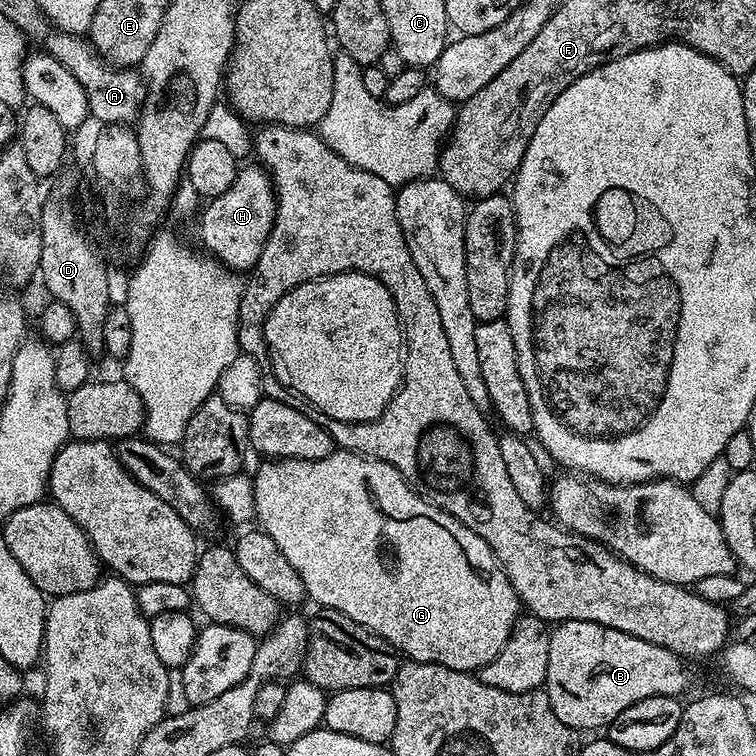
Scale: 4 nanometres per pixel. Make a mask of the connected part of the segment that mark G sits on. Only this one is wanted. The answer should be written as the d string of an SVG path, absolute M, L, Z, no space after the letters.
M333 450L326 458L313 460L268 458L263 463L264 465L251 477L255 519L260 520L259 527L266 534L270 534L270 538L274 538L274 543L278 545L278 550L282 550L282 555L290 562L290 566L298 570L298 578L302 578L304 591L309 601L313 600L320 608L338 610L346 614L346 618L354 618L354 622L366 626L366 630L381 636L386 643L396 649L397 653L403 654L410 660L450 666L450 670L459 672L475 673L494 658L498 658L502 646L506 646L512 627L516 625L521 615L522 605L516 597L515 590L512 589L511 582L508 581L508 575L496 561L496 556L490 550L490 546L486 546L486 542L478 538L474 530L462 526L458 518L454 518L431 500L421 496L412 485L405 482L397 468L381 460L362 456L358 452Z

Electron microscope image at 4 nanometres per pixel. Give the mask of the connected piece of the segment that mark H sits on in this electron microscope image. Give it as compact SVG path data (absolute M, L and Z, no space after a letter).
M252 162L249 168L241 167L232 185L222 195L211 197L203 208L199 213L200 240L205 245L201 245L220 263L233 270L251 269L276 217L276 193L271 175L256 162Z

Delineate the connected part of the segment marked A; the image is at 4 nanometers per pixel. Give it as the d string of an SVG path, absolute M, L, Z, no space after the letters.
M59 34L46 46L54 59L70 70L74 78L85 88L89 102L91 119L100 120L101 125L131 125L139 117L144 98L144 82L139 71L129 68L113 67L104 57L97 54L87 39L76 34Z

